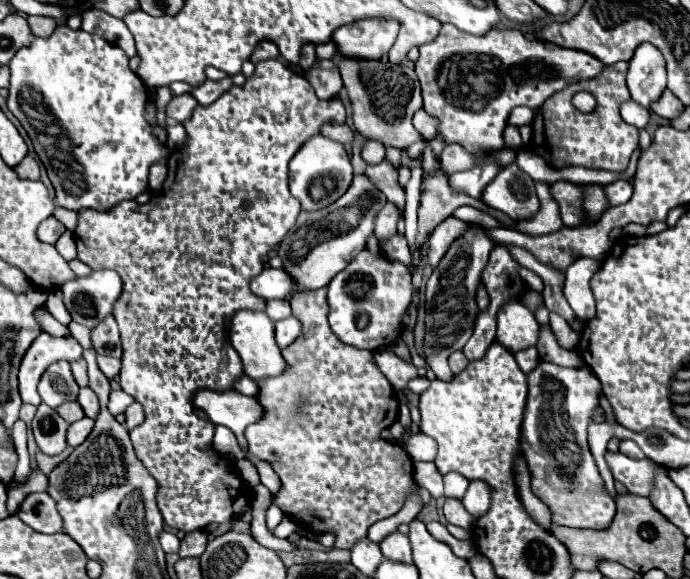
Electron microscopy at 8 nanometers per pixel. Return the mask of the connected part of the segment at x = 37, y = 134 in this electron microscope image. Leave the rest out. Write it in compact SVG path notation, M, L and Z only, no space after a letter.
M59 26L47 40L33 38L31 46L21 48L9 62L9 70L13 74L13 90L9 86L7 106L33 142L55 188L57 206L73 212L85 208L109 210L123 200L137 198L149 188L149 166L155 162L165 164L169 150L157 142L151 134L151 126L143 118L149 90L139 76L129 70L129 58L121 48L85 30Z

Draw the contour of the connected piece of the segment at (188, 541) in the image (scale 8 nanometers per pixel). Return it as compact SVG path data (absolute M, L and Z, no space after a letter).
M189 532L181 540L179 556L181 558L199 558L207 546L207 532Z

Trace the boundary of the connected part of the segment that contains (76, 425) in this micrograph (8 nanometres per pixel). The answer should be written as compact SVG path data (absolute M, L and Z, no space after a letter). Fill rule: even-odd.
M81 418L81 420L73 422L69 426L69 430L67 430L67 442L69 442L69 446L73 446L73 448L79 446L91 434L93 424L95 424L95 420L91 420L91 418Z

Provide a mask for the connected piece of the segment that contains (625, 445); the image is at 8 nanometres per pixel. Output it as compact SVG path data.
M621 440L621 442L619 442L619 452L625 454L625 456L629 456L629 458L635 458L635 460L647 458L647 456L641 452L641 448L639 448L633 440Z

